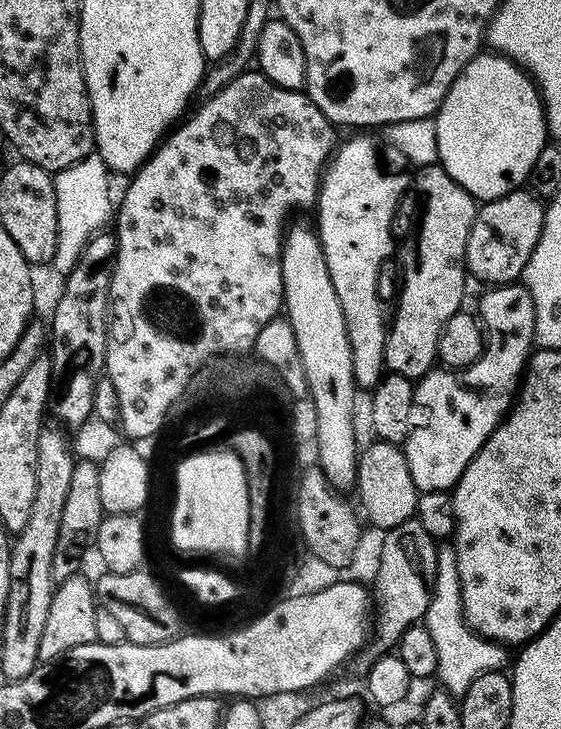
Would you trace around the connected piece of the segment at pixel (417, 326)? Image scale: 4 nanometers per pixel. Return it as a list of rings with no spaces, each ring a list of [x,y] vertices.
[[[439,163],[425,164],[416,176],[416,188],[424,199],[424,213],[420,216],[420,229],[416,232],[416,253],[404,264],[404,289],[400,292],[400,305],[396,308],[396,321],[388,328],[388,340],[384,343],[384,366],[388,372],[397,372],[416,382],[433,371],[437,363],[436,347],[442,334],[442,326],[455,312],[461,311],[464,300],[464,251],[466,238],[470,238],[470,226],[476,217],[478,201],[465,188],[458,186]]]

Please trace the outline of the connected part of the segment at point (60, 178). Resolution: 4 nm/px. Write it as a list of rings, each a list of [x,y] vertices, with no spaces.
[[[93,152],[75,163],[53,175],[56,208],[57,208],[57,246],[52,268],[60,276],[67,275],[77,264],[82,250],[88,245],[89,238],[103,231],[111,221],[114,209],[108,199],[107,178],[110,170],[99,153]]]

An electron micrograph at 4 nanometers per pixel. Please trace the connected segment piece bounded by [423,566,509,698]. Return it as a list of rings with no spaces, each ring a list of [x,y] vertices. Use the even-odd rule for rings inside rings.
[[[454,566],[437,567],[436,583],[423,623],[428,625],[430,635],[434,637],[434,647],[438,650],[435,679],[440,680],[439,687],[443,691],[454,697],[464,696],[466,690],[470,690],[470,682],[474,682],[478,674],[499,672],[509,663],[508,656],[504,653],[507,652],[505,645],[481,636],[470,627],[464,616],[464,604],[460,600],[460,578]]]

